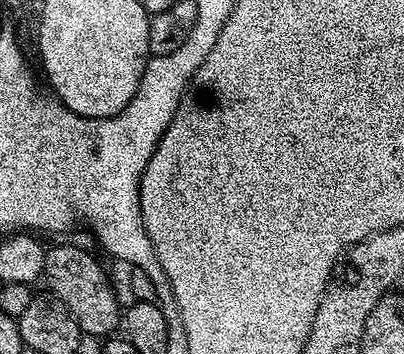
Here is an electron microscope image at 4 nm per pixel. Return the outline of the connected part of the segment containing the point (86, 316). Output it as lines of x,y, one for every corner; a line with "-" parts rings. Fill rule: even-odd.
59,244
56,248
53,248
53,246
48,247
42,279
47,280
48,286
51,287
48,288
50,295
56,296
69,310
69,314
73,314
73,318
79,323
80,332
88,337
103,336
102,338
107,338
120,331
121,304
119,308
119,300
115,297
110,282
107,281
106,270
85,249
78,248
75,244

